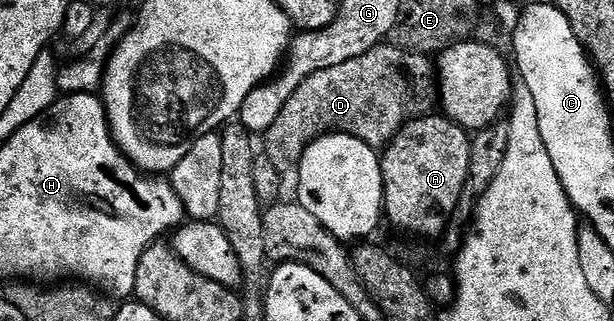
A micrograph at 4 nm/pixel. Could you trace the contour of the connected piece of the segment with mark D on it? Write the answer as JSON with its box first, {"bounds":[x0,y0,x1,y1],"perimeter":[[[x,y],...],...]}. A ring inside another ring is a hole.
{"bounds":[262,42,438,170],"perimeter":[[[391,42],[377,44],[366,50],[358,58],[350,58],[350,62],[338,62],[338,66],[330,66],[326,70],[318,70],[298,86],[290,94],[286,106],[282,106],[282,114],[274,118],[274,126],[263,133],[262,140],[266,154],[282,170],[295,169],[299,165],[302,154],[320,136],[333,132],[341,132],[347,136],[358,138],[377,150],[383,149],[405,128],[411,120],[419,120],[429,115],[438,104],[438,68],[431,55],[408,52],[396,48]]]}

